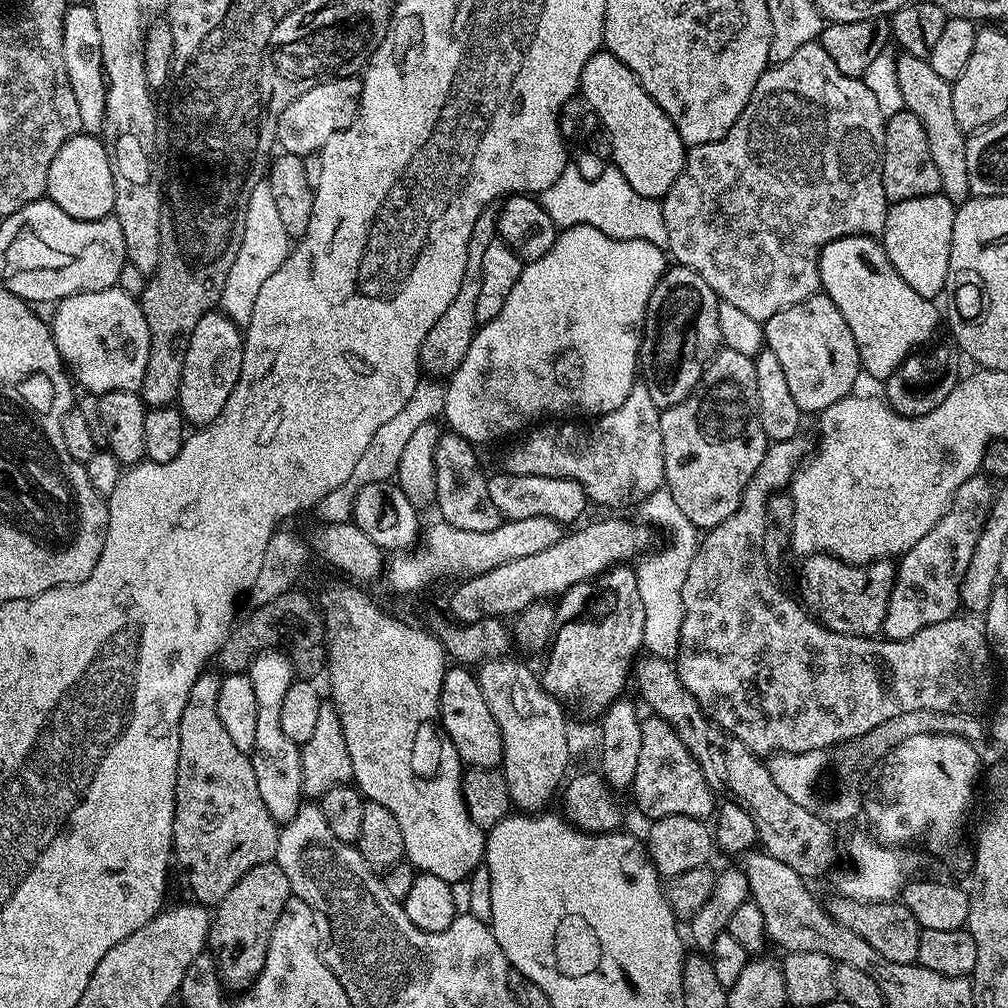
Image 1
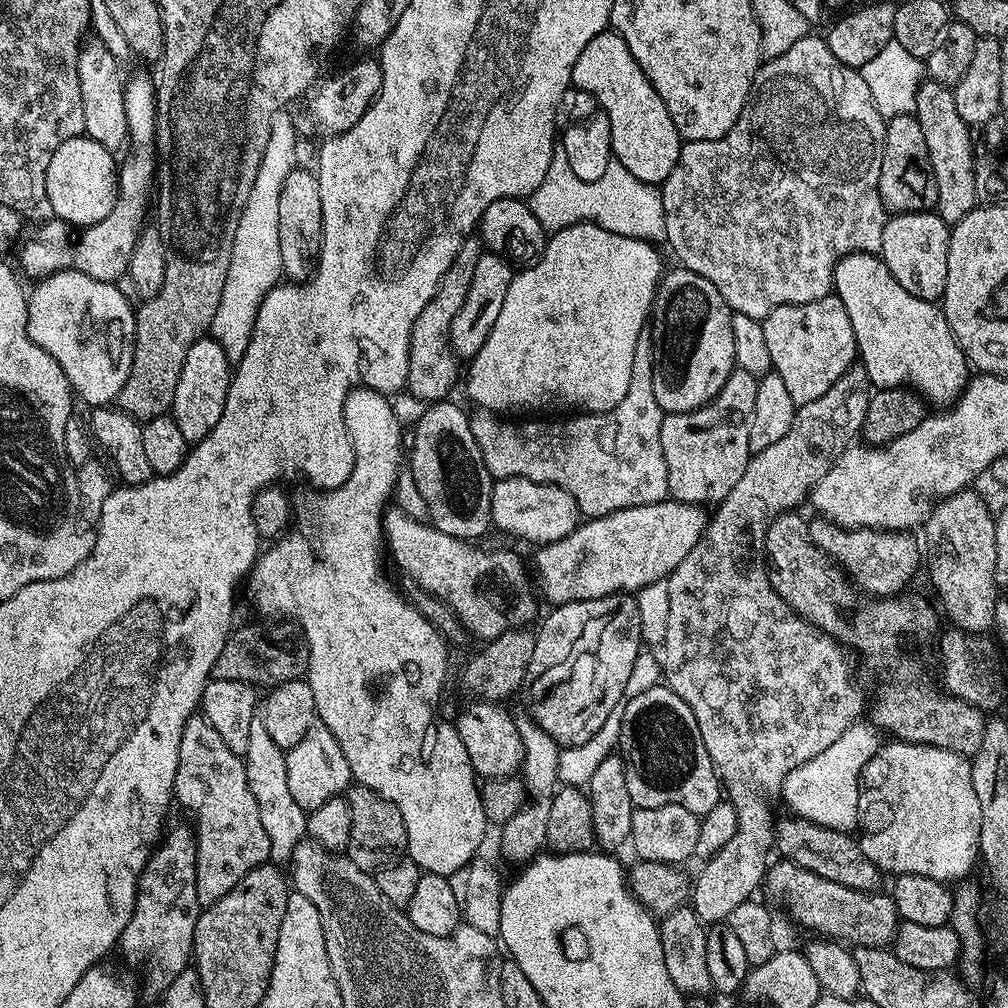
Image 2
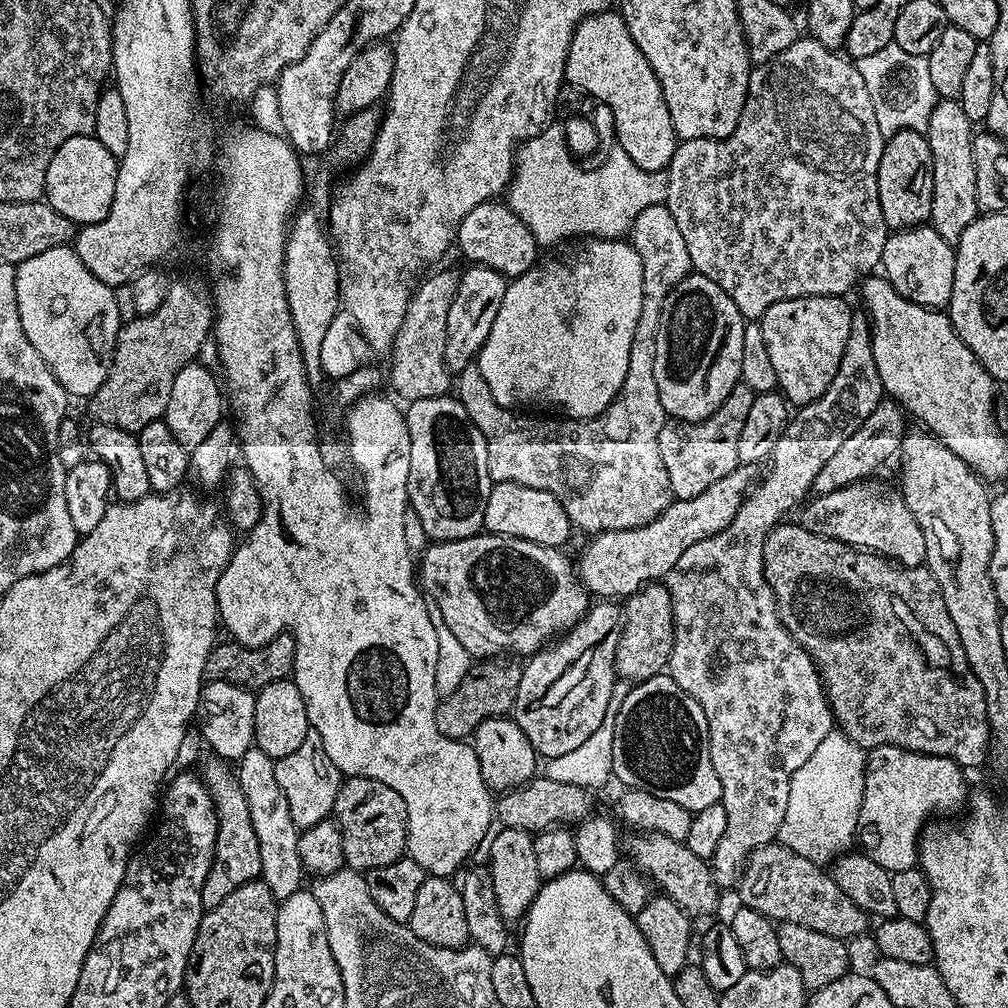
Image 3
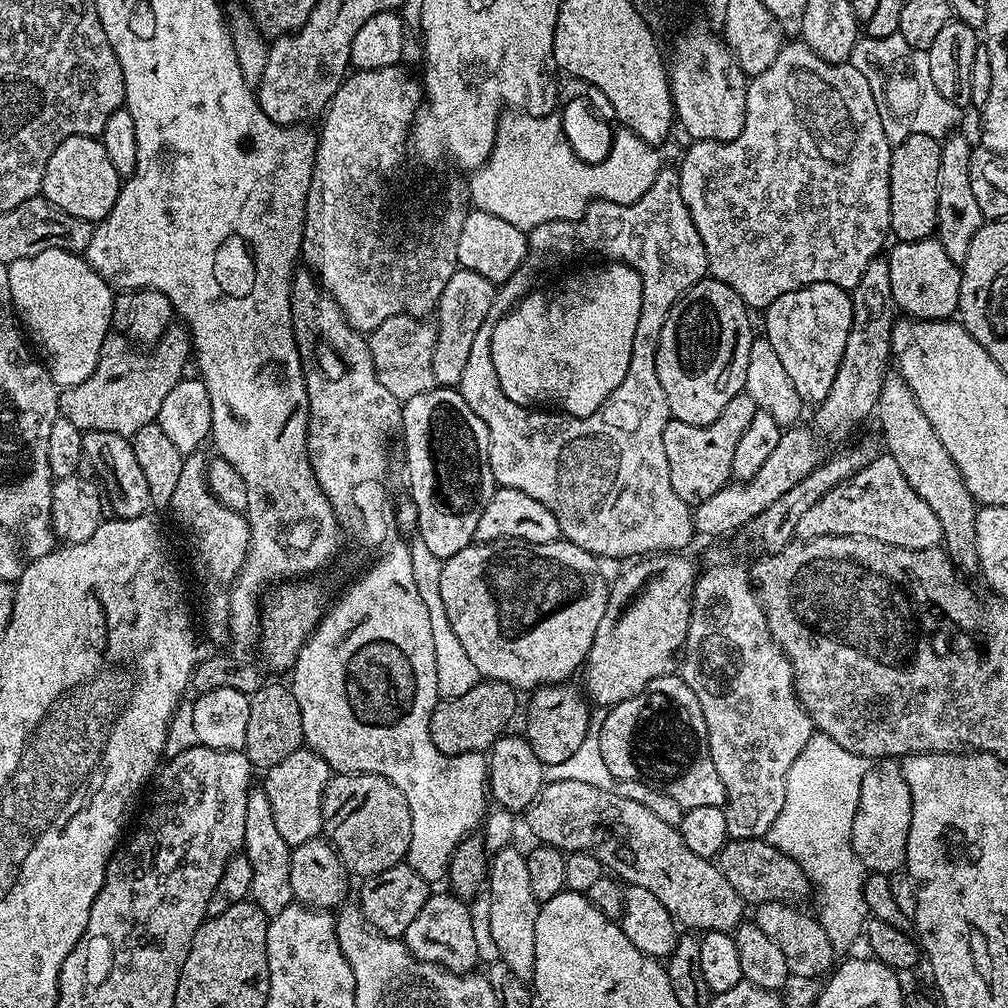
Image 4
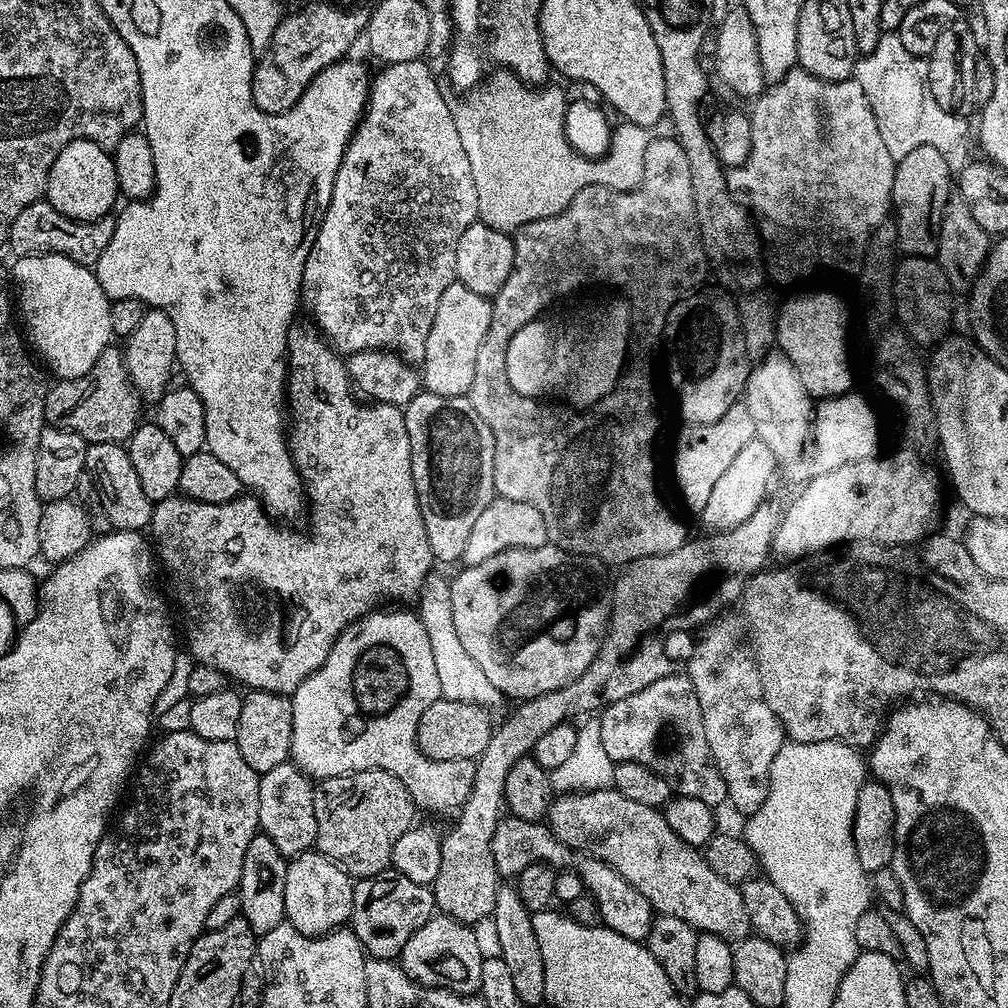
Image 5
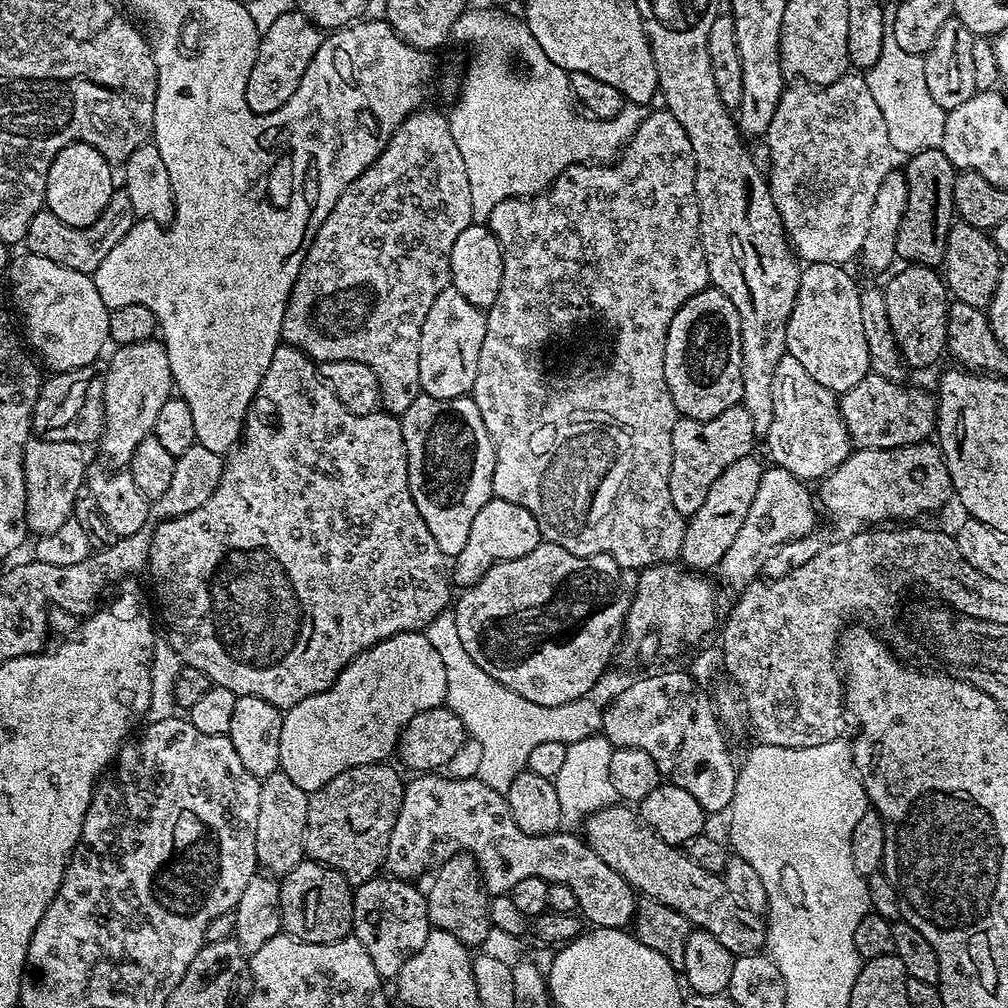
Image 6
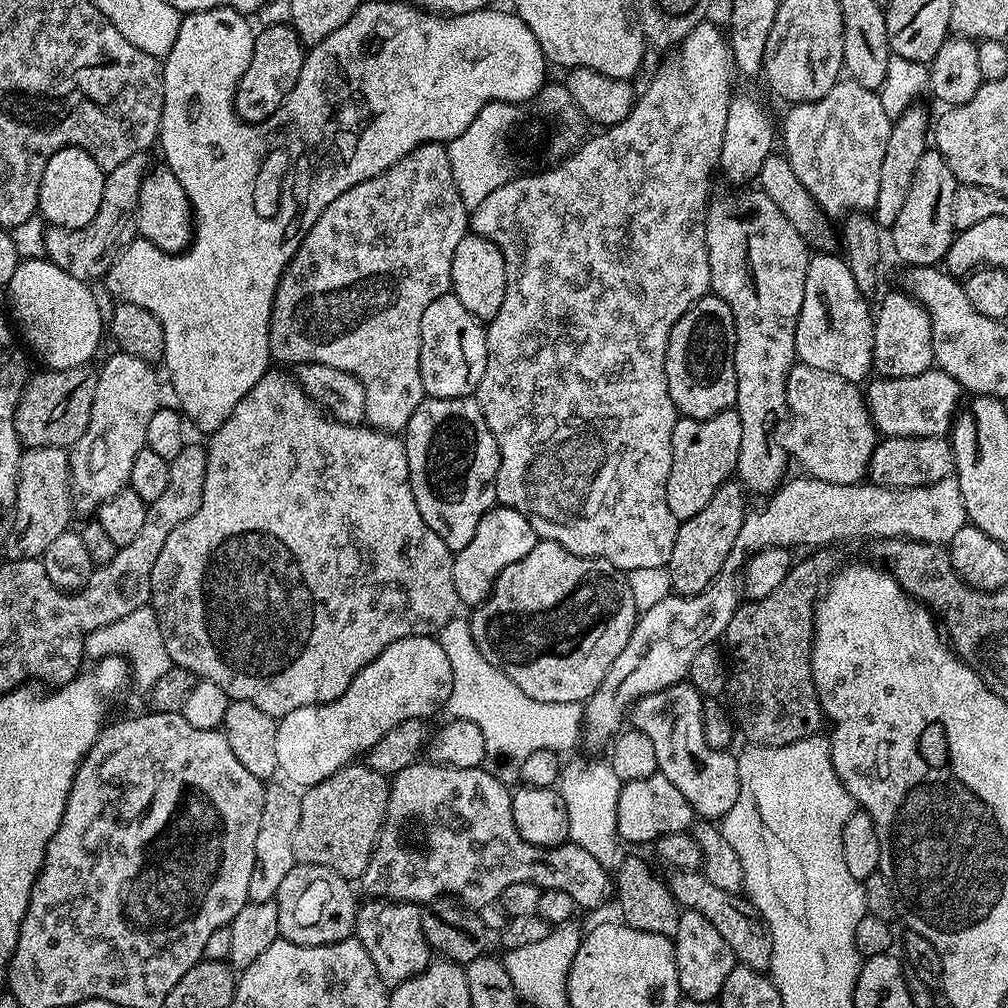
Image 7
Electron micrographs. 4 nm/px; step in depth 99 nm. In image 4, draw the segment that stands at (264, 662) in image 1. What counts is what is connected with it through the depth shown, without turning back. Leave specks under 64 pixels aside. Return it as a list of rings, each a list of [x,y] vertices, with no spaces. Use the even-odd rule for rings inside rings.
[[[260,786],[253,787],[246,798],[246,834],[242,852],[250,862],[250,870],[254,870],[254,878],[250,878],[250,899],[269,918],[293,904],[294,897],[290,886],[292,849],[286,842],[282,842],[274,822],[274,813],[270,811],[270,798],[266,798],[264,789]]]

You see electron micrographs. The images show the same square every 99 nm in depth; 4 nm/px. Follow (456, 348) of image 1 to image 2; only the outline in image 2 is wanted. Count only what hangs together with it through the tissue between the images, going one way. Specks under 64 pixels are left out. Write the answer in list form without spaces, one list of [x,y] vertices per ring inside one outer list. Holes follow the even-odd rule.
[[[479,235],[468,236],[462,242],[462,250],[458,250],[458,258],[450,266],[440,283],[440,289],[434,298],[418,314],[418,322],[412,324],[410,334],[410,354],[408,355],[408,383],[407,391],[425,402],[444,402],[449,399],[452,387],[456,384],[456,375],[461,375],[462,368],[458,363],[456,351],[452,349],[450,328],[458,310],[462,310],[462,302],[466,302],[466,294],[470,291],[470,284],[474,279],[474,270],[478,266],[478,258],[482,258],[485,251],[484,241]]]

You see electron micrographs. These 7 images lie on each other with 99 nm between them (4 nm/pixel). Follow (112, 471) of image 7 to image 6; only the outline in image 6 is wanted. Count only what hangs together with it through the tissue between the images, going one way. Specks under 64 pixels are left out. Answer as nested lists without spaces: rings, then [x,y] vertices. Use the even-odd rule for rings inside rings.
[[[153,338],[146,342],[122,344],[106,363],[104,373],[104,429],[98,441],[100,452],[111,467],[123,469],[134,458],[134,450],[142,438],[152,435],[154,421],[162,411],[162,405],[174,396],[170,374],[170,358],[163,343]]]

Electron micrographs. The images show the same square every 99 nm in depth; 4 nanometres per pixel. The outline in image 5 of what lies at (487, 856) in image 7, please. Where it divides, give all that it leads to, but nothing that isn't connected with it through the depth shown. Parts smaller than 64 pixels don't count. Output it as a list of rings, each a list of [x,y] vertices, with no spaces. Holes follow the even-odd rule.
[[[511,814],[505,815],[494,830],[492,849],[496,869],[502,878],[515,878],[531,864],[549,864],[557,870],[576,872],[578,878],[582,878],[585,893],[592,896],[594,902],[598,902],[603,927],[622,934],[622,938],[647,941],[654,919],[651,902],[642,898],[642,894],[638,894],[638,890],[634,890],[634,886],[630,886],[630,882],[626,882],[626,878],[618,874],[618,870],[606,866],[606,862],[593,856],[585,856],[584,853],[576,852],[570,846],[563,844],[552,833],[547,823],[520,820]]]

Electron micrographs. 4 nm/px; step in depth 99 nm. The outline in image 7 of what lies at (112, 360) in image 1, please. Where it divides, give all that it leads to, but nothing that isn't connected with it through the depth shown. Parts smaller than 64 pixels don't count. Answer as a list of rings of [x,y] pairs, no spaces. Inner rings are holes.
[[[46,258],[21,259],[18,270],[14,270],[14,278],[10,278],[6,286],[6,292],[12,303],[10,316],[22,340],[24,335],[23,343],[36,351],[45,369],[61,372],[82,368],[89,363],[88,359],[100,346],[106,318],[92,288],[85,281],[66,274],[66,270],[58,270],[58,266]]]

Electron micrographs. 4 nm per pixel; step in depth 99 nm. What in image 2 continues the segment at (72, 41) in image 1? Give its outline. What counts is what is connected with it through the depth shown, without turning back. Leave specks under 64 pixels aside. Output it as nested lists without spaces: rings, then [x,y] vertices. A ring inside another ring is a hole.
[[[88,38],[80,45],[78,54],[78,86],[82,90],[82,118],[84,135],[98,146],[106,146],[110,153],[119,153],[120,147],[128,144],[128,123],[126,122],[125,73],[120,73],[122,64],[106,50],[97,38]]]

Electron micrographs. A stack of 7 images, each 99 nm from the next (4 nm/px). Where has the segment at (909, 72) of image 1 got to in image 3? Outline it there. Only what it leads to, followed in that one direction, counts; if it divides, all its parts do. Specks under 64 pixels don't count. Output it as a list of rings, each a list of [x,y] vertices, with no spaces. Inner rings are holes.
[[[937,99],[934,110],[930,114],[930,122],[926,129],[930,154],[934,158],[934,202],[930,202],[932,219],[930,227],[946,242],[956,245],[962,238],[966,226],[974,222],[978,215],[976,206],[976,175],[974,174],[974,121],[966,118],[959,99]]]

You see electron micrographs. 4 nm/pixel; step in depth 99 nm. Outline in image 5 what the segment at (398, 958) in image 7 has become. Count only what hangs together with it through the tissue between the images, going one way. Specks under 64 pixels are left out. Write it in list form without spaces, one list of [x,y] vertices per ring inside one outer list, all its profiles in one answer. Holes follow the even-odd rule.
[[[385,870],[379,872],[377,876],[365,876],[355,881],[352,890],[350,930],[358,937],[360,945],[371,959],[395,961],[400,955],[402,946],[410,942],[410,934],[414,934],[418,926],[426,926],[426,922],[436,911],[436,899],[429,885],[410,882],[406,874],[395,870]]]

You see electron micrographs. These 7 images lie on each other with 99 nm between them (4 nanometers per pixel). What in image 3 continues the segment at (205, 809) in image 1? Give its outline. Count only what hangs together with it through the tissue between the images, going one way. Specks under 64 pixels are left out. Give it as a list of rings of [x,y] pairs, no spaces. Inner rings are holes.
[[[209,755],[207,759],[208,761],[201,768],[198,768],[198,775],[208,785],[212,799],[216,801],[220,825],[218,826],[218,838],[214,842],[214,858],[210,866],[210,874],[206,874],[206,882],[202,882],[202,906],[206,910],[218,906],[218,902],[223,902],[227,896],[234,894],[234,890],[238,890],[238,886],[257,879],[262,866],[262,854],[258,854],[258,838],[254,838],[254,826],[250,822],[250,810],[246,806],[246,794],[242,794],[242,790],[238,786],[238,778],[233,765],[229,761],[214,755]]]

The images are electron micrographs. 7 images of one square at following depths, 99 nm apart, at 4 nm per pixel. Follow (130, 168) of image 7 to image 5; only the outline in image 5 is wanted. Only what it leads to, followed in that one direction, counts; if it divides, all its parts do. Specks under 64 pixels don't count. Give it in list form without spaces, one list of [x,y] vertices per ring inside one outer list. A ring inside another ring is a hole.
[[[41,198],[34,201],[14,222],[8,231],[6,247],[12,251],[13,257],[18,256],[44,256],[53,252],[59,256],[70,258],[79,264],[95,266],[98,258],[102,258],[102,250],[106,250],[107,243],[114,236],[116,225],[115,215],[109,214],[97,220],[71,220],[60,212],[55,212],[47,199]]]

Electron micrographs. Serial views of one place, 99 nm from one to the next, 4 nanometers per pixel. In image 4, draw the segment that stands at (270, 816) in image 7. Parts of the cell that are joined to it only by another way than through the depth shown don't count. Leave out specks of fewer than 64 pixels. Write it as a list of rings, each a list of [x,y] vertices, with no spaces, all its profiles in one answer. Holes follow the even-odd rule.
[[[307,746],[294,750],[294,754],[278,762],[278,766],[263,773],[262,787],[266,798],[270,798],[270,811],[274,813],[274,822],[282,842],[286,842],[289,848],[302,846],[302,842],[310,842],[321,835],[324,826],[322,794],[333,775],[326,761]]]

